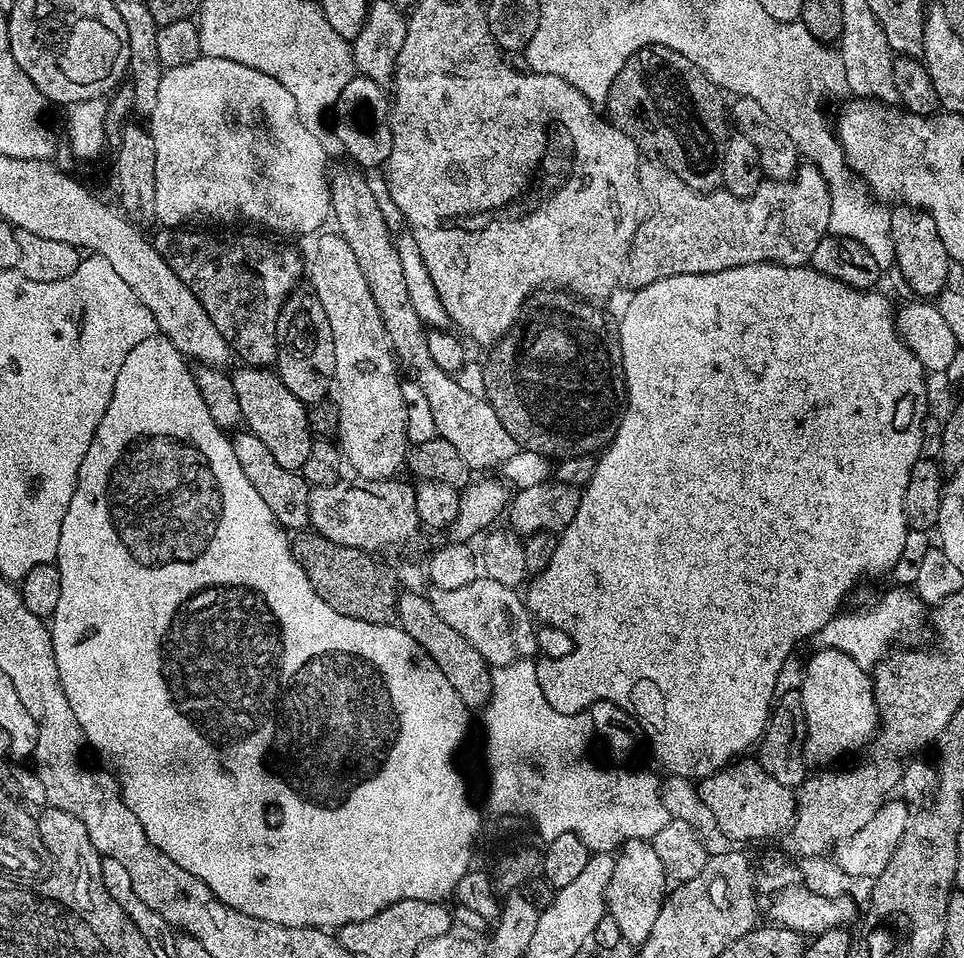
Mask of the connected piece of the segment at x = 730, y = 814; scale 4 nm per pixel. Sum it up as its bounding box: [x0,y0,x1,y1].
[699,758,796,840]

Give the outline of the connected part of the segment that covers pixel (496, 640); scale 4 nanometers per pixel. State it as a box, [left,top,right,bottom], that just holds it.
[426,578,537,668]

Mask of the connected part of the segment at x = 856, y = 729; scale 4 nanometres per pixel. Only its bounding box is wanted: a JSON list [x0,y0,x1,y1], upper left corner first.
[799,647,876,766]

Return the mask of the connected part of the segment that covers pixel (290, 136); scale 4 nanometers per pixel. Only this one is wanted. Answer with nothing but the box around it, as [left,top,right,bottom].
[150,55,332,238]

